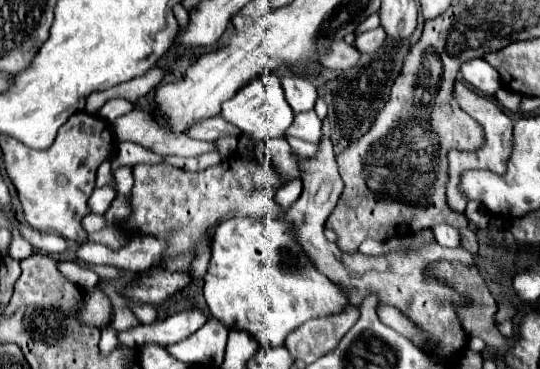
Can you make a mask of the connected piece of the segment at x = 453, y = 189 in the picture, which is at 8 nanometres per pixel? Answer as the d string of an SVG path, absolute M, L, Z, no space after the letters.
M454 81L454 91L452 91L454 99L458 101L460 109L466 111L472 119L476 119L480 123L480 127L484 129L484 143L474 149L474 151L460 151L460 149L452 149L448 151L448 183L446 183L446 197L448 197L448 207L452 211L464 213L466 209L466 199L462 199L462 195L458 195L458 175L462 171L468 169L490 169L494 173L502 173L506 167L506 159L510 157L510 123L512 119L498 107L498 103L490 97L484 97L476 91L472 91L470 87L466 87L466 83L462 81Z

